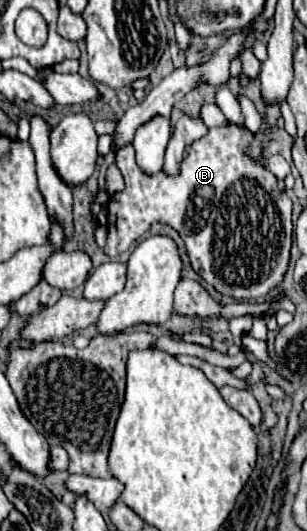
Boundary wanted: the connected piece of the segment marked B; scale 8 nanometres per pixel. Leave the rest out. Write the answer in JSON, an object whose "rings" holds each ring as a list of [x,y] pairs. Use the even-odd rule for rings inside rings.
{"rings":[[[227,123],[221,129],[209,129],[209,133],[197,139],[187,157],[181,163],[179,175],[167,175],[159,171],[155,175],[147,175],[135,163],[135,149],[131,143],[117,151],[115,163],[125,179],[125,189],[111,195],[109,199],[109,237],[105,245],[105,253],[115,257],[131,247],[131,243],[141,237],[151,223],[167,223],[179,231],[185,241],[185,247],[191,257],[193,269],[217,291],[223,295],[231,295],[235,299],[257,299],[267,295],[273,287],[283,281],[289,263],[291,249],[291,199],[285,191],[279,189],[277,179],[271,171],[259,165],[247,151],[255,133],[251,133],[245,125],[235,127],[235,123]]]}

